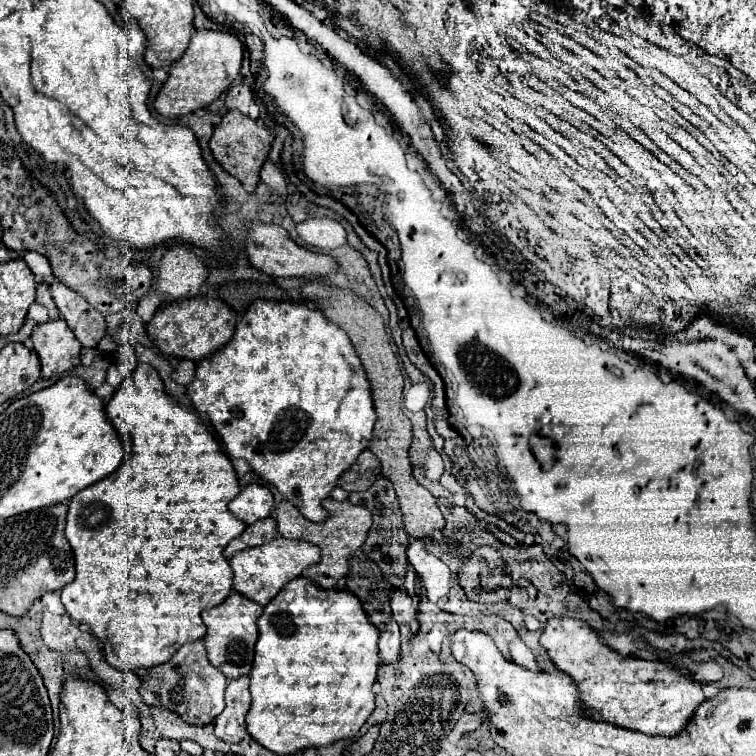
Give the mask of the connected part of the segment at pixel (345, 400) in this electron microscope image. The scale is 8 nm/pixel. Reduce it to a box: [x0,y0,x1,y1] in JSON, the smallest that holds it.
[187,300,377,522]

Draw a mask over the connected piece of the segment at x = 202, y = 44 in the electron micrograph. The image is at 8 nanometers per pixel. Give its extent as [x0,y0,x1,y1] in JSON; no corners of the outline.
[155,30,243,118]

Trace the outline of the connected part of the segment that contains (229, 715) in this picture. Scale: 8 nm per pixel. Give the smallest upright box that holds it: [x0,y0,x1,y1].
[215,678,251,742]

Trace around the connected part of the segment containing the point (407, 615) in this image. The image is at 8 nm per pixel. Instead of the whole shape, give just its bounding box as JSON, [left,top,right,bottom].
[391,590,417,642]

